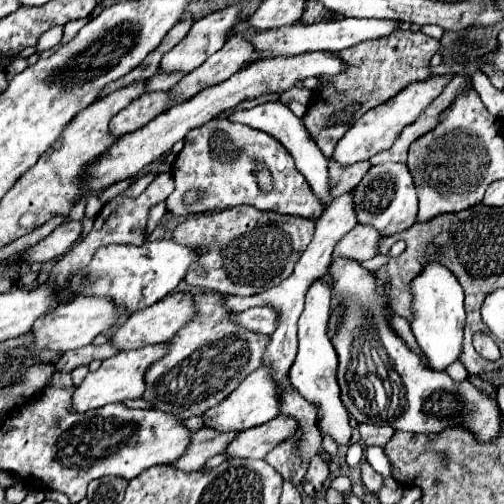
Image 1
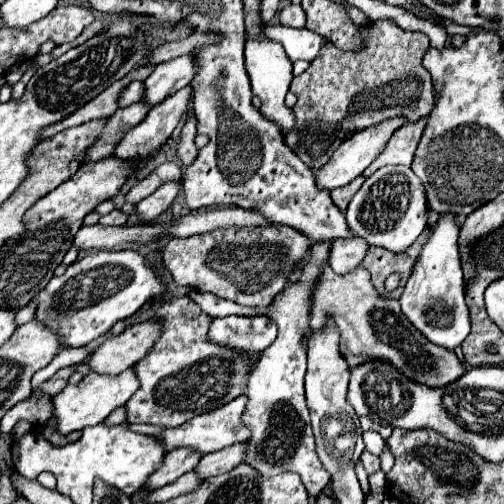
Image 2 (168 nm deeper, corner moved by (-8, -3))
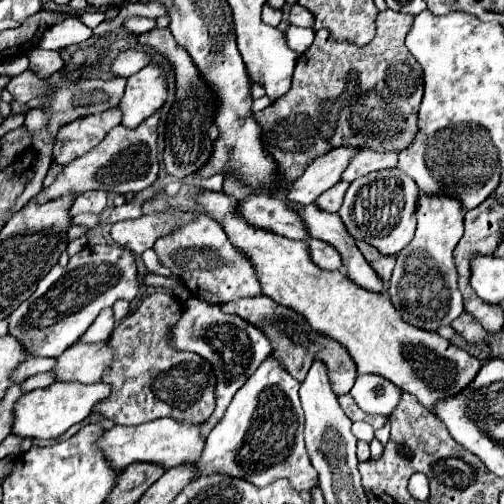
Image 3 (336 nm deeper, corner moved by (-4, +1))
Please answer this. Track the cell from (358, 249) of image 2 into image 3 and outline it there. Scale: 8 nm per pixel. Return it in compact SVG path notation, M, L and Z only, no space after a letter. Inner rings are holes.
M310 240L310 256L316 262L316 266L324 270L340 270L342 266L340 252L334 246L320 240Z

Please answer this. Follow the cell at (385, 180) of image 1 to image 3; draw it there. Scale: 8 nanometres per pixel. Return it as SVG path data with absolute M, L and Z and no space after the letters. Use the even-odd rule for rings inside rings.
M388 168L380 172L372 172L354 180L346 192L344 204L340 208L340 218L346 230L356 238L372 244L382 254L398 254L416 230L416 202L418 202L418 186L404 174L402 170Z

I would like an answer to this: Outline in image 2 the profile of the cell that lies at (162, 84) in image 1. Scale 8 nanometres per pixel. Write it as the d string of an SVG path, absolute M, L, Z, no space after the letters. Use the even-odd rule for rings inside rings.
M136 80L130 82L130 84L120 92L120 98L118 98L120 108L126 108L126 106L130 106L130 104L134 104L134 102L140 102L142 96L144 96L144 84L142 84L142 82L136 82Z

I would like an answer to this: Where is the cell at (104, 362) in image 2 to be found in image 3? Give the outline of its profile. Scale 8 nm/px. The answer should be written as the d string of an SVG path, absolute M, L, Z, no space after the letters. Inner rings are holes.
M110 340L94 344L74 344L64 354L60 354L54 368L58 380L78 380L82 384L98 382L112 362L112 344Z

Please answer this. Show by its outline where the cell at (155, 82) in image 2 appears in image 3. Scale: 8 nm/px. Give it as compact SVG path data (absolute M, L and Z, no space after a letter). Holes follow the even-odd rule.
M158 62L132 74L128 78L124 98L120 100L120 110L124 114L122 124L136 128L166 102L166 90L166 70Z

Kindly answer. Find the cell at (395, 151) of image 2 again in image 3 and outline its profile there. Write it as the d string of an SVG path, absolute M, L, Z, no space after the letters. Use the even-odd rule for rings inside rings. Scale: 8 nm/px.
M360 150L354 160L350 162L350 166L344 170L342 180L352 182L360 176L366 176L370 172L376 170L384 170L384 168L394 168L398 162L398 152L374 152L374 150Z

